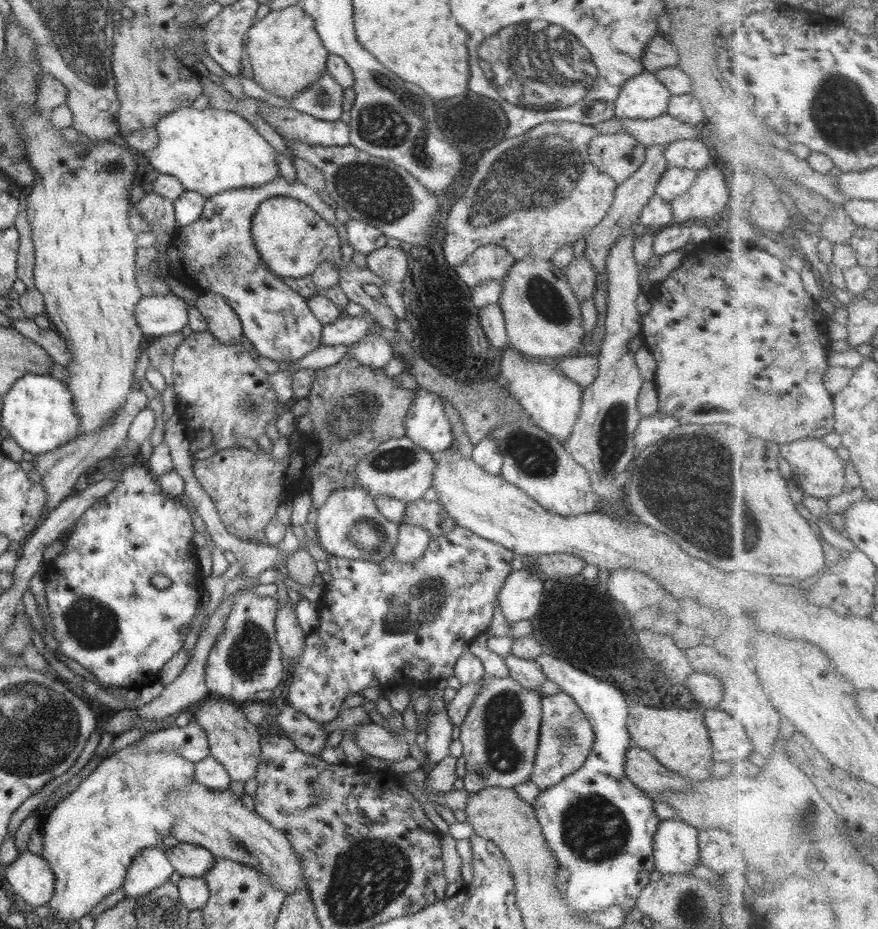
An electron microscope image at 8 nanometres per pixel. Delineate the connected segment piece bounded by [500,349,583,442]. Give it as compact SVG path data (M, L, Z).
M516 349L501 351L502 380L508 386L511 395L517 399L521 407L531 416L532 424L539 426L548 434L564 442L572 434L582 406L582 386L564 377L556 365L546 362L532 362L524 358Z

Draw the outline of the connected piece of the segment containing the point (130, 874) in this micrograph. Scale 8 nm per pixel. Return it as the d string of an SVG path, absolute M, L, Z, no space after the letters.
M162 846L146 848L134 857L122 883L125 898L138 899L143 894L170 881L174 867Z

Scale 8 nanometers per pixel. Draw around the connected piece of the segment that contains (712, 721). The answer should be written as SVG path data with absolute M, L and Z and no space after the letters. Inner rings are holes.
M706 710L704 712L704 724L708 726L712 748L714 748L713 760L746 760L754 754L756 746L752 738L746 732L744 720L742 726L736 726L736 720L730 720L730 716L722 710Z

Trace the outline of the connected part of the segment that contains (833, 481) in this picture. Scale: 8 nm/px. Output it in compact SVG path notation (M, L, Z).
M802 438L796 442L781 445L783 456L794 466L794 483L801 485L805 494L814 495L823 499L844 494L849 485L847 475L847 461L840 458L836 447L829 445L824 439Z

